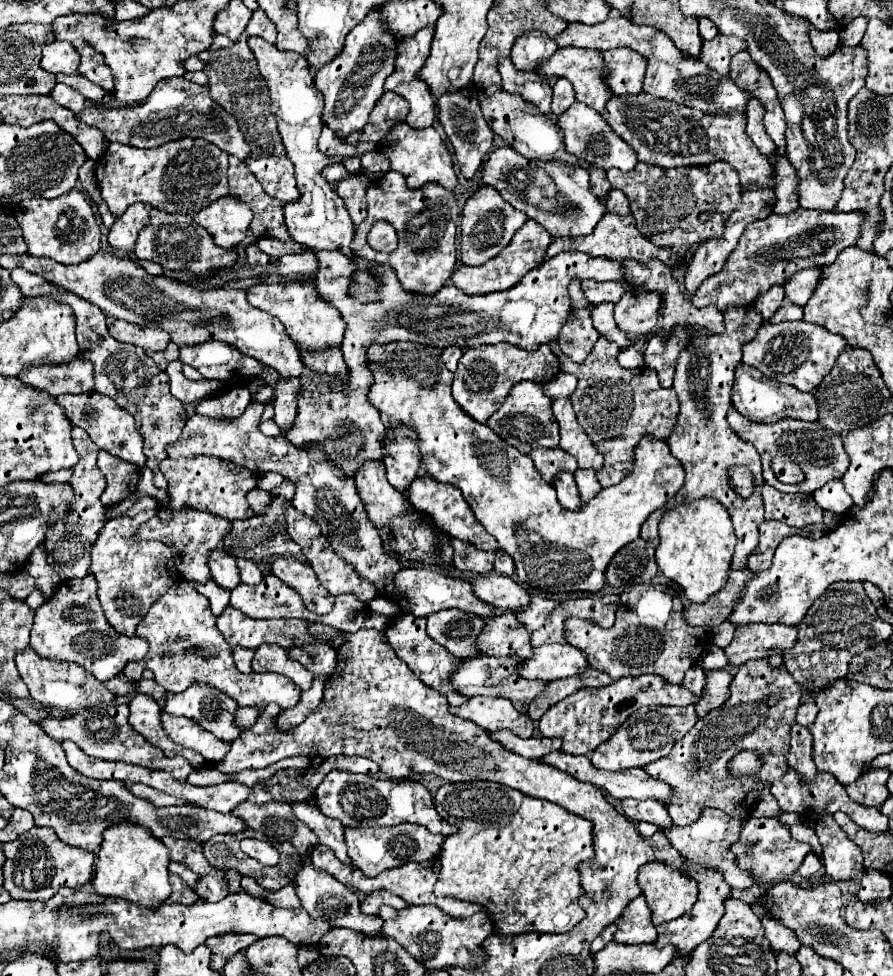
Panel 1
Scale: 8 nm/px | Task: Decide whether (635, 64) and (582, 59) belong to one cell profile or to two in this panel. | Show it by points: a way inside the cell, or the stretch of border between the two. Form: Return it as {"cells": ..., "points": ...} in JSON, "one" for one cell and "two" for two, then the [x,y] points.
{"cells":"two","points":[[601,51],[601,59],[603,59],[604,63],[602,75],[613,95]]}

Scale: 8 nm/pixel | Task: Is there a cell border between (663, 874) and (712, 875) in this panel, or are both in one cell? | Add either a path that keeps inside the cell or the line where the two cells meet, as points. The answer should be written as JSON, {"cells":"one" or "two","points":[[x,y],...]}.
{"cells":"two","points":[[657,927],[664,922],[669,922],[683,916],[684,912],[688,912],[696,903],[696,881],[684,876],[679,870]]}

